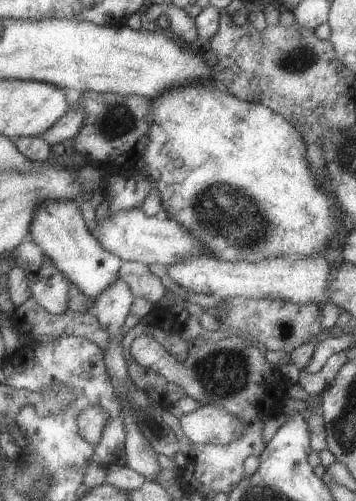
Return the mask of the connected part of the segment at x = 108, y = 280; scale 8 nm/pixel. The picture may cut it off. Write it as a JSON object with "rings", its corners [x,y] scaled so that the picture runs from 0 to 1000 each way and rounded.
{"rings":[[[211,399],[129,401],[104,419],[87,465],[93,481],[118,491],[118,499],[191,553],[194,563],[216,567],[258,601],[331,555],[346,519],[281,491],[272,475],[247,459],[225,407]]]}

